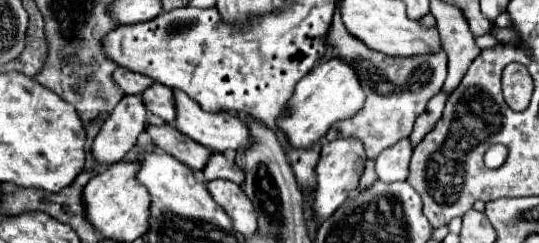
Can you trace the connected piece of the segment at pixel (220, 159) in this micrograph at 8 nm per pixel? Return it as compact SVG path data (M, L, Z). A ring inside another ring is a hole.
M214 154L210 160L208 160L208 166L202 170L206 182L208 180L218 180L218 178L224 178L224 180L230 180L234 184L242 184L244 182L244 170L236 166L234 160L230 160L228 156L224 154Z

